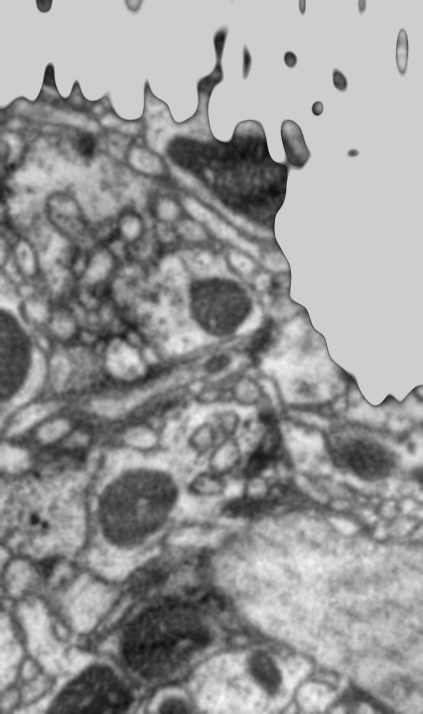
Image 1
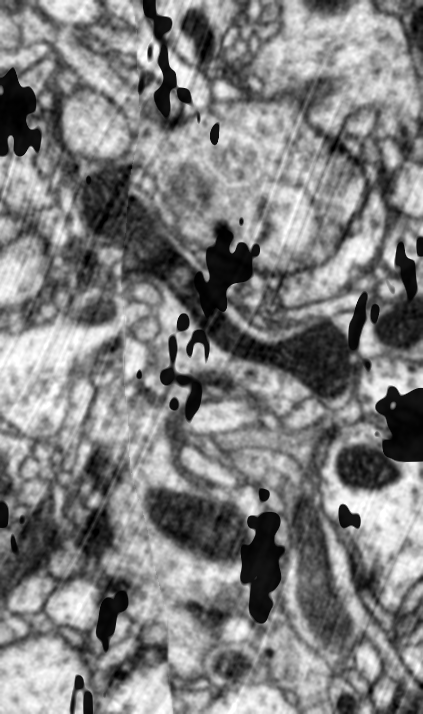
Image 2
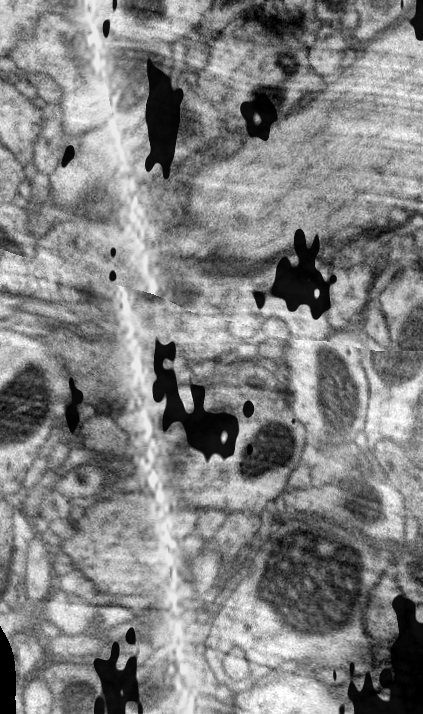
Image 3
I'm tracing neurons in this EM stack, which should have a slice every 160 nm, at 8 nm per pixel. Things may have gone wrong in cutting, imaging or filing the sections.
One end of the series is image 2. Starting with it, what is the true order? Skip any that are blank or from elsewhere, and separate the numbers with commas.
2, 1, 3

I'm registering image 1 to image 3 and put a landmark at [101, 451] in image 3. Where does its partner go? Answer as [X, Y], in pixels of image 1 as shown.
[53, 289]

